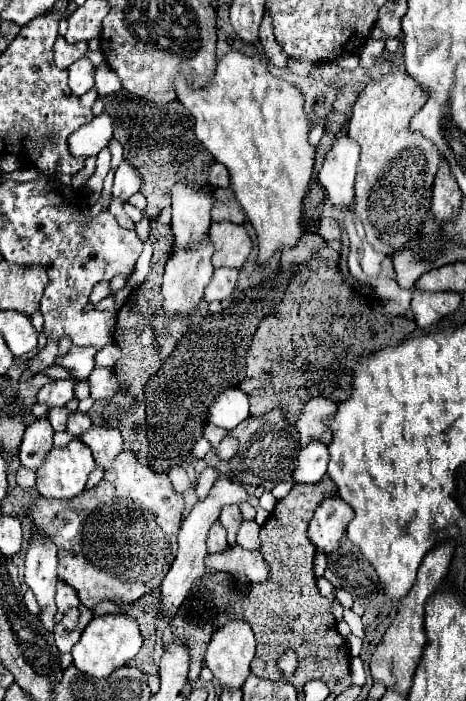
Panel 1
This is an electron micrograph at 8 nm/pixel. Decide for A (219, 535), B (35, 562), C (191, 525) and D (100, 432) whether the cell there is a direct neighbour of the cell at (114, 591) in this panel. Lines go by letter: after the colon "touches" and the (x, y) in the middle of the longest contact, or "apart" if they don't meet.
A: apart
B: touches (55, 547)
C: touches (179, 529)
D: touches (113, 459)

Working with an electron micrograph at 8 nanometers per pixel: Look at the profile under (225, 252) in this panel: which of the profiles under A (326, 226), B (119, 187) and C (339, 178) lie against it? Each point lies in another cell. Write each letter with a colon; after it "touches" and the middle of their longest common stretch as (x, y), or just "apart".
A: apart
B: apart
C: apart

